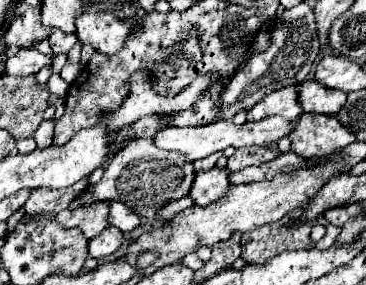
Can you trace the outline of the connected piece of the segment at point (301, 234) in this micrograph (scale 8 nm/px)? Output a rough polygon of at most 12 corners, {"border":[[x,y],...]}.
{"border":[[276,223],[242,233],[242,259],[262,265],[284,251],[332,247],[338,227],[318,243],[312,223],[278,231]]}

